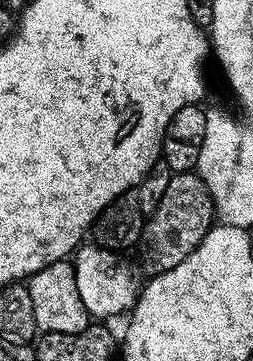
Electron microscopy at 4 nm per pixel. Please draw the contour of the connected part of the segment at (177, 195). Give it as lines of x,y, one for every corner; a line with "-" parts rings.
198,172
172,173
165,195
161,195
161,203
157,203
157,211
149,214
141,229
144,271
147,275
173,271
173,267
184,261
201,243
201,239
205,239
216,221
215,200

